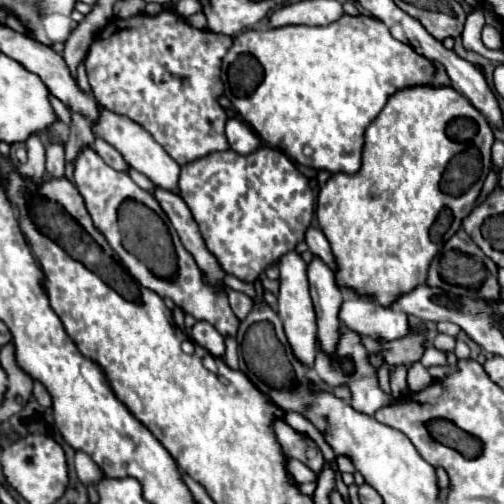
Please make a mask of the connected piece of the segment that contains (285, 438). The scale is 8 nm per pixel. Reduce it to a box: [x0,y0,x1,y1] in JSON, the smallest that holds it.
[272,420,314,462]

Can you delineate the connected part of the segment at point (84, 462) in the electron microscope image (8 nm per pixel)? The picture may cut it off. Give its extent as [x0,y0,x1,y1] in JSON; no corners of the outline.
[74,452,104,486]

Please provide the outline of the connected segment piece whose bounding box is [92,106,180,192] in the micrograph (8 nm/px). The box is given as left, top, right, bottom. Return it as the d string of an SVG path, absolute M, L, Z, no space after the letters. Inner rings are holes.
M98 106L98 118L92 124L92 132L106 140L110 146L114 146L122 158L128 162L128 166L136 168L138 172L142 172L144 176L148 176L156 186L160 188L170 188L172 192L178 192L176 184L178 184L178 174L180 174L180 166L166 154L166 150L152 138L152 134L148 130L144 130L140 124L136 124L134 120L130 120L128 116L116 114L104 106Z

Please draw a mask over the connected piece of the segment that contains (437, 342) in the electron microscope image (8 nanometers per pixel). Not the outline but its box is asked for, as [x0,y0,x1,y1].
[434,334,456,352]

